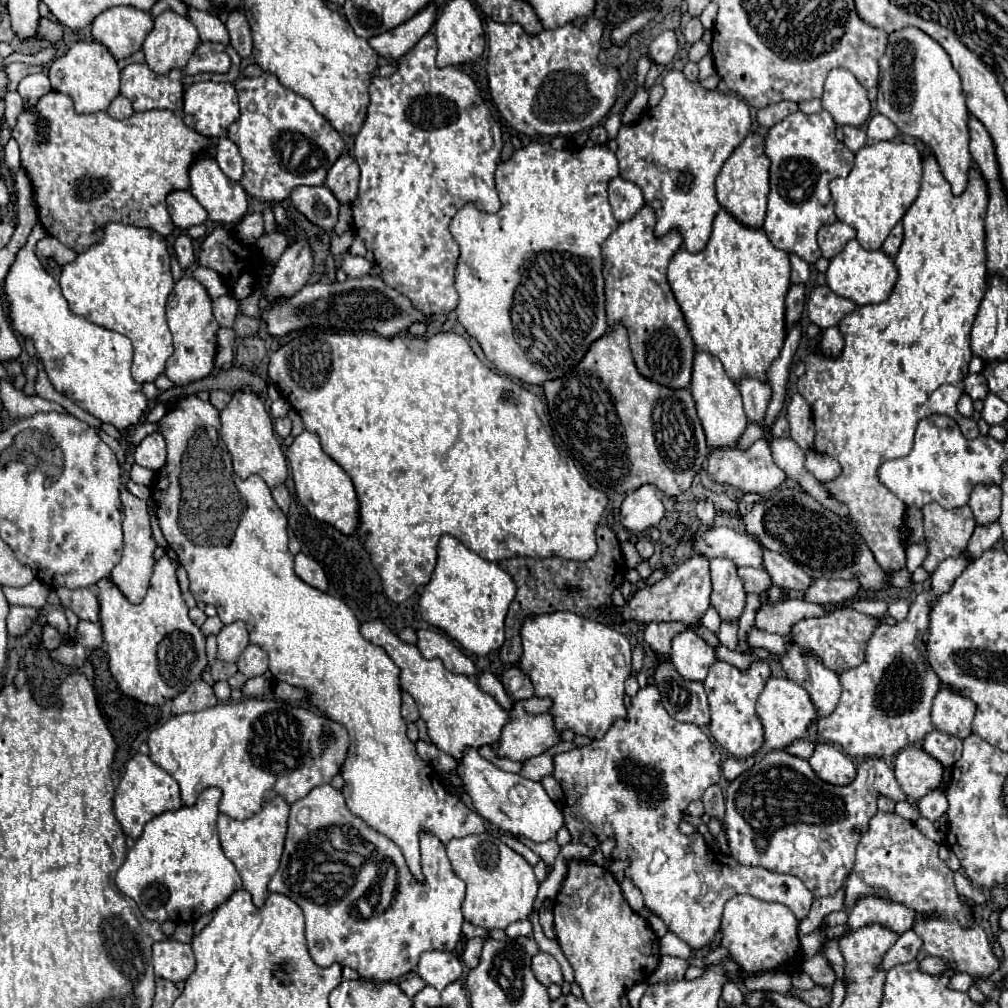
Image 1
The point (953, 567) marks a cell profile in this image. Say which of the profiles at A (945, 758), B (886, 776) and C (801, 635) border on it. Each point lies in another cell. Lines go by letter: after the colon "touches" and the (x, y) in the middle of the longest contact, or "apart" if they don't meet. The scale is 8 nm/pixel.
A: touches (926, 734)
B: touches (875, 757)
C: touches (866, 646)

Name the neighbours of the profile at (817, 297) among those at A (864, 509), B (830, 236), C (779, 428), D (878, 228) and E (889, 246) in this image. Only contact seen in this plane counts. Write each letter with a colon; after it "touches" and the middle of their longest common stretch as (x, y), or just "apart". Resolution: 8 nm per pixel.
A: touches (846, 314)
B: apart
C: apart
D: apart
E: apart

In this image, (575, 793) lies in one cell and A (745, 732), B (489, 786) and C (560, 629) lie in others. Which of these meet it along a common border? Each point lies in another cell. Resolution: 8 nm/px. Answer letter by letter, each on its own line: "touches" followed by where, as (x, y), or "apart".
A: touches (711, 737)
B: touches (562, 816)
C: touches (612, 725)

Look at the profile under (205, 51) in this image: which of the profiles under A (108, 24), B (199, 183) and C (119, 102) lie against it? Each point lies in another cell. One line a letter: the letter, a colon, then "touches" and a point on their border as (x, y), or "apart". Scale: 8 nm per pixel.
A: apart
B: apart
C: apart

